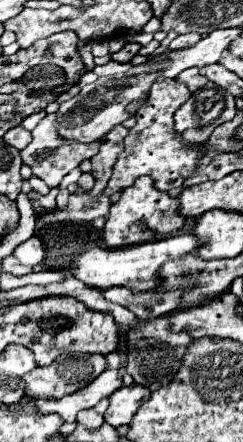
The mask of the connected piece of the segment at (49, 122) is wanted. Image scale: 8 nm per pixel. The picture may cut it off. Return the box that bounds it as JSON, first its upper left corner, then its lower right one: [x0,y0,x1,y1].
[21,114,101,188]

